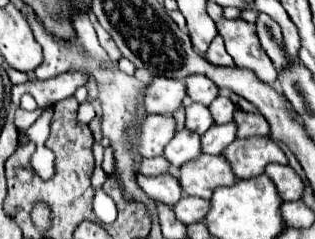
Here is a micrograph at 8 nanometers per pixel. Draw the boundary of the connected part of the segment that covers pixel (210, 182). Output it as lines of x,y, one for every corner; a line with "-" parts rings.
201,153
197,159
181,165
179,169
179,185
185,195
209,199
215,187
233,183
235,175
223,155
213,157

